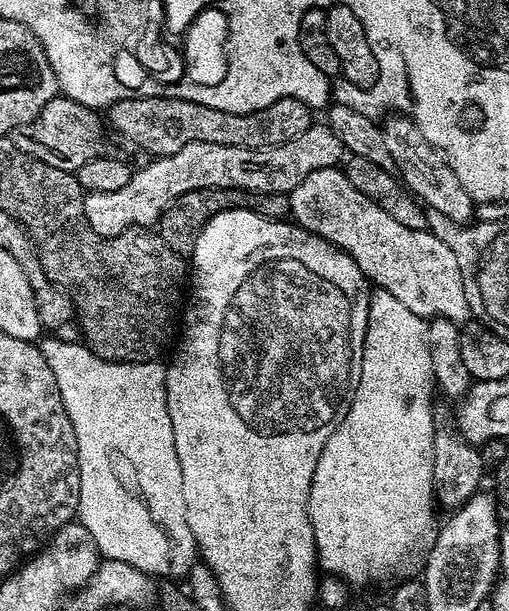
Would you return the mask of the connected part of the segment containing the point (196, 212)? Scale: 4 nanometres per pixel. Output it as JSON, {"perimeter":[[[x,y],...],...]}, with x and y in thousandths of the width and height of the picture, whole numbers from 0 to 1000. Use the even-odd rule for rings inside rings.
{"perimeter":[[[415,306],[413,309],[375,311],[340,329],[314,352],[306,368],[314,391],[330,406],[360,424],[371,422],[387,399],[397,373],[426,349],[448,344],[491,344],[525,358],[564,360],[572,350],[572,321],[562,316],[515,316],[513,313],[475,311],[466,306]]]}

